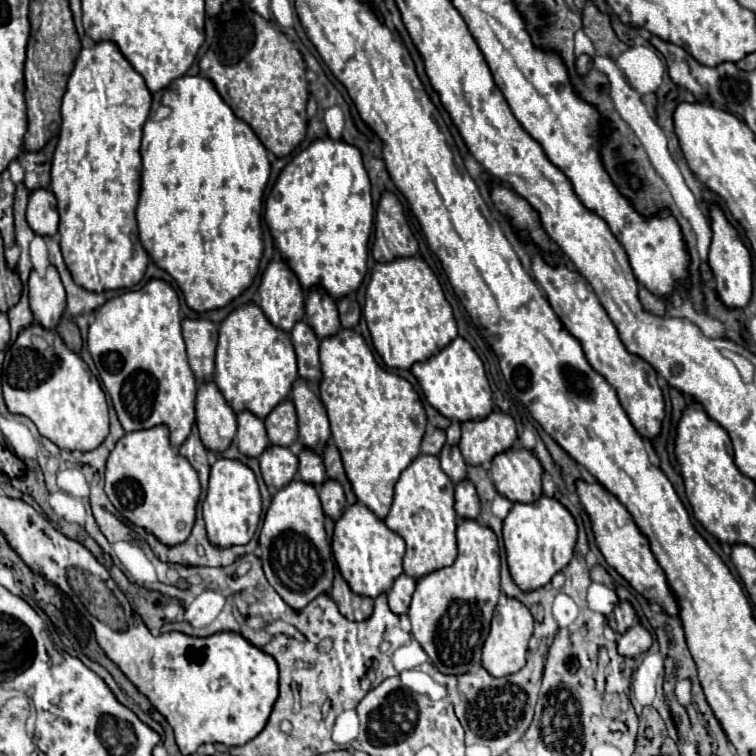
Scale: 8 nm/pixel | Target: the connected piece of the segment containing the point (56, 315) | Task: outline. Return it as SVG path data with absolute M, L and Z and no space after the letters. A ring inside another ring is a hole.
M51 265L41 277L35 271L29 277L29 307L33 309L35 321L43 329L57 329L59 319L65 311L65 289L57 269Z

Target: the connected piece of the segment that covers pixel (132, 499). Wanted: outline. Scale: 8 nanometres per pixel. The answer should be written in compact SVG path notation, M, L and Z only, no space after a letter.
M157 425L153 429L125 433L125 437L121 441L117 441L115 449L111 451L111 455L107 459L105 493L125 523L141 527L147 533L153 533L163 545L179 545L189 537L189 533L193 529L195 507L197 507L197 501L201 495L201 485L199 485L197 471L189 465L189 461L185 457L181 457L171 447L169 429L165 425Z

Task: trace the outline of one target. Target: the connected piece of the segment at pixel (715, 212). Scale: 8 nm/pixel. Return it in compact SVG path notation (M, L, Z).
M711 205L711 229L713 229L713 241L709 249L709 265L713 269L713 275L717 279L717 293L721 301L727 307L745 307L751 299L751 253L737 237L737 231L731 227L723 211L715 205Z

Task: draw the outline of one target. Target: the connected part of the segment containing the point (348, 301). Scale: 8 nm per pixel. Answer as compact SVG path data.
M353 297L339 299L337 309L339 309L339 319L341 319L343 329L353 329L359 323L361 311L359 311L359 305L357 305L357 301Z

